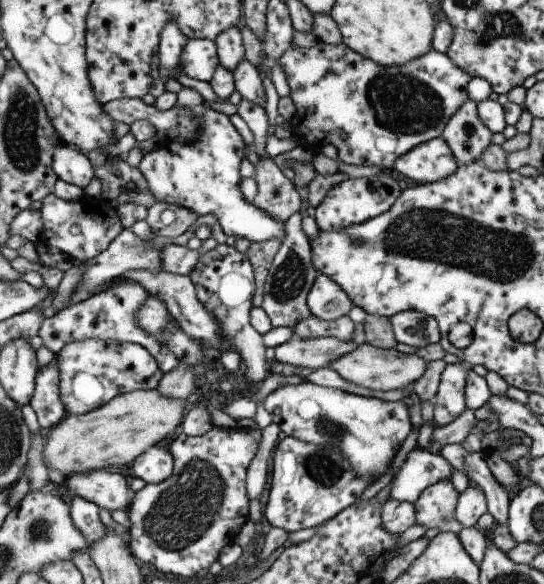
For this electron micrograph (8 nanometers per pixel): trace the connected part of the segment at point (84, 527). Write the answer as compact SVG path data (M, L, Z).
M74 496L70 503L71 521L83 533L83 537L87 540L88 550L95 541L103 539L107 533L106 526L99 518L99 509L98 505L82 497Z

